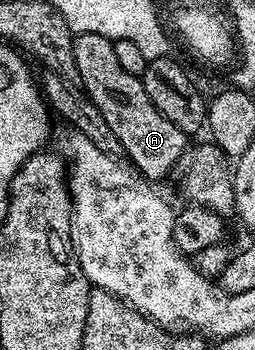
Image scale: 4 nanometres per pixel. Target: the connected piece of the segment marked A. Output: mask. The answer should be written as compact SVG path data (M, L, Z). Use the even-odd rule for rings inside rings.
M81 32L73 35L74 66L78 66L79 87L85 96L98 106L102 118L114 130L114 138L122 142L124 156L130 161L132 167L140 171L141 176L149 182L164 180L168 175L177 171L180 159L190 147L189 137L170 118L166 118L150 102L150 94L146 94L143 79L130 70L125 70L118 63L114 55L112 41L102 34L86 34Z

